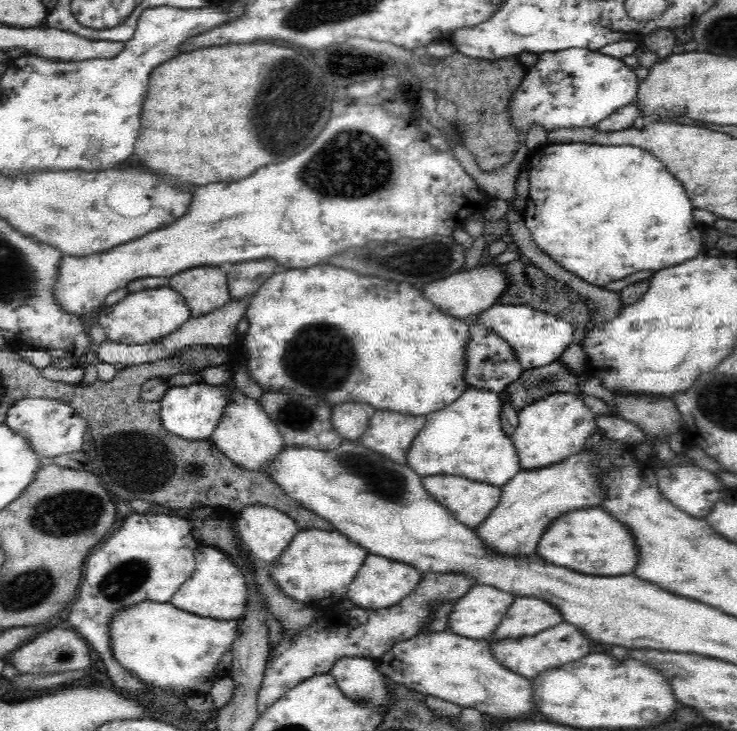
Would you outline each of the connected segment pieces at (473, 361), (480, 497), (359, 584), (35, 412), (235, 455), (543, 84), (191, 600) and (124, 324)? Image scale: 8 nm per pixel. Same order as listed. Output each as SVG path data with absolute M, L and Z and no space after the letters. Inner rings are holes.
M468 320L468 326L470 326L470 342L468 342L468 358L466 358L466 372L464 372L464 378L466 382L470 384L470 388L482 388L482 390L490 390L494 394L504 394L504 388L518 380L520 374L524 372L522 366L518 364L518 358L516 354L512 352L510 344L506 344L498 334L494 334L492 330L486 330L484 326L476 326L476 324L470 324Z
M428 476L422 480L422 484L438 504L450 510L452 518L472 530L476 530L488 518L502 498L502 488L466 478Z
M368 554L366 562L362 564L360 572L354 576L354 582L348 588L348 598L354 602L354 606L366 608L366 610L394 606L394 604L400 604L400 598L404 598L404 594L410 594L414 590L412 586L416 586L420 578L422 578L422 572L416 570L414 566L408 566L404 562L394 562L384 556Z
M26 398L16 402L6 416L6 426L20 434L24 440L30 442L30 448L42 456L44 462L50 462L50 458L62 456L62 454L80 454L82 450L82 438L88 428L88 422L68 404L62 400L52 398Z
M232 386L232 390L234 390L232 404L226 402L224 416L220 418L220 426L214 428L210 442L220 452L224 452L226 458L236 462L244 470L264 474L264 462L270 462L272 458L276 458L276 454L280 454L280 450L284 448L286 442L284 442L280 430L276 428L276 424L272 422L272 418L268 416L268 412L264 410L264 406L260 402L254 402L246 394L238 392L234 386Z
M586 48L538 54L538 62L526 70L526 78L520 82L520 88L510 102L512 126L524 138L532 130L532 124L538 124L546 132L556 128L592 130L610 114L632 104L636 94L638 78L634 68L626 66L620 58L598 54Z
M198 546L194 556L196 556L196 570L192 572L192 578L184 582L184 586L172 596L172 604L180 610L198 616L210 616L218 620L240 618L240 614L244 614L244 600L248 598L246 580L240 566L236 566L232 558L228 558L228 554L212 546Z
M156 288L156 290L140 290L136 294L128 294L124 300L116 302L114 306L104 306L100 312L98 324L104 328L108 340L138 346L138 344L152 344L160 342L162 338L178 332L184 322L192 318L186 298L176 292L174 288Z

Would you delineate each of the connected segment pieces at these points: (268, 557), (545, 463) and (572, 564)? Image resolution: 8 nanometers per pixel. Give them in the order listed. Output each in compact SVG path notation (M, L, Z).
M264 504L244 506L236 516L234 526L240 540L250 550L248 554L258 562L266 562L266 566L276 562L298 532L296 522L288 514Z
M578 392L548 394L540 402L524 406L524 410L518 412L518 428L512 436L520 470L544 470L564 462L570 456L582 454L582 446L594 428L594 412L582 402Z
M600 508L568 510L566 514L558 516L540 536L536 554L552 566L578 570L582 574L594 572L594 576L632 574L632 566L636 566L636 546L632 542L632 534L628 534L628 530L620 526L616 518Z

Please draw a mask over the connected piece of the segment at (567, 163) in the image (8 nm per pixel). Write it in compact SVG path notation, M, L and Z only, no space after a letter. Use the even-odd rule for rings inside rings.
M586 142L546 144L544 148L530 152L528 162L522 168L528 168L530 184L528 206L522 212L522 220L532 234L534 244L542 254L556 260L556 264L584 284L604 288L642 270L660 272L662 268L696 258L704 250L704 224L694 220L694 206L690 204L684 186L668 174L660 160L640 146L604 146Z

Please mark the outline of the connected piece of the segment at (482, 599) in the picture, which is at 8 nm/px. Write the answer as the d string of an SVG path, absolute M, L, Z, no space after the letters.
M472 586L472 590L456 600L454 610L448 614L448 630L472 640L492 640L494 630L500 626L510 610L514 594L502 592L496 586Z

